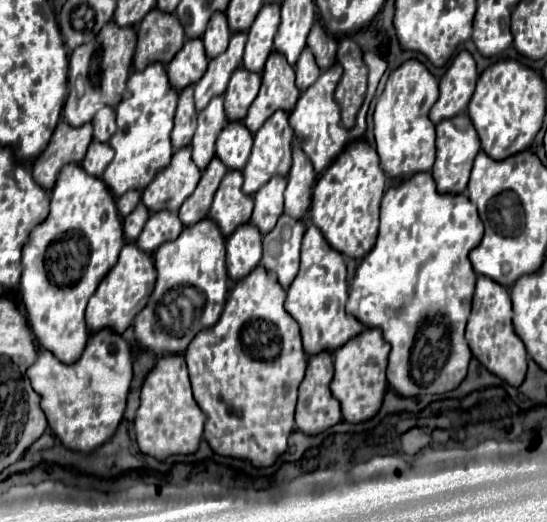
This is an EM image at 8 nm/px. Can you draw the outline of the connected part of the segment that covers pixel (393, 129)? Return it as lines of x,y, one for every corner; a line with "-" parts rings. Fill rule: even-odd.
408,60
396,68
378,98
374,110
374,140
382,170
392,178
408,178
418,172
430,172
436,154
436,132
428,118
430,108
438,100
438,80
418,60

